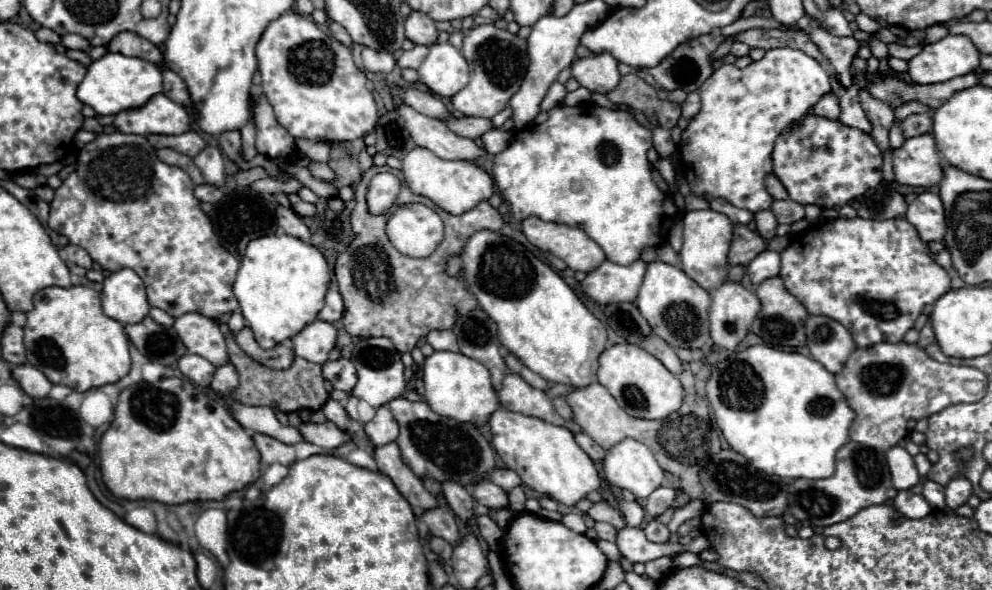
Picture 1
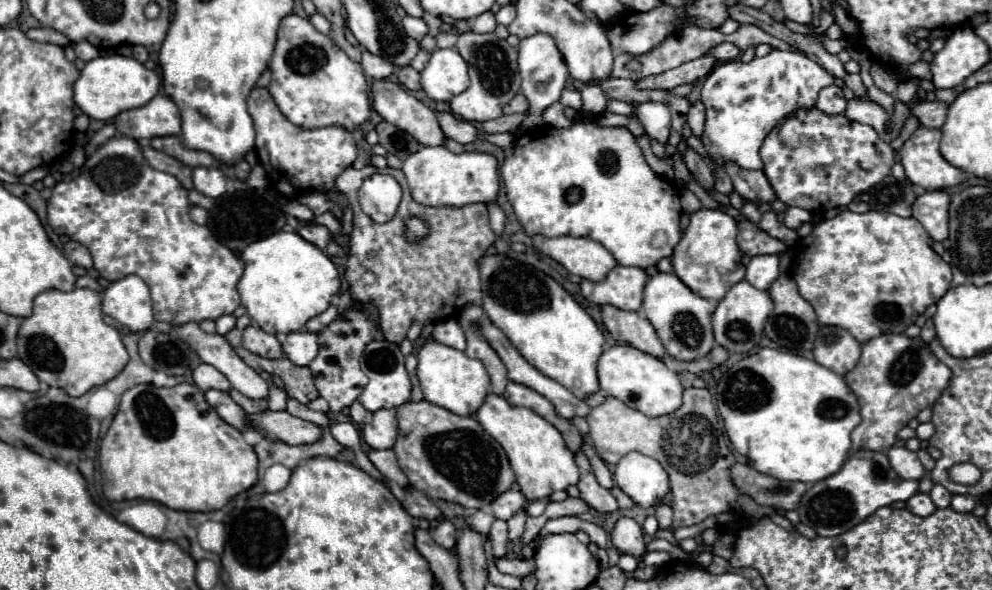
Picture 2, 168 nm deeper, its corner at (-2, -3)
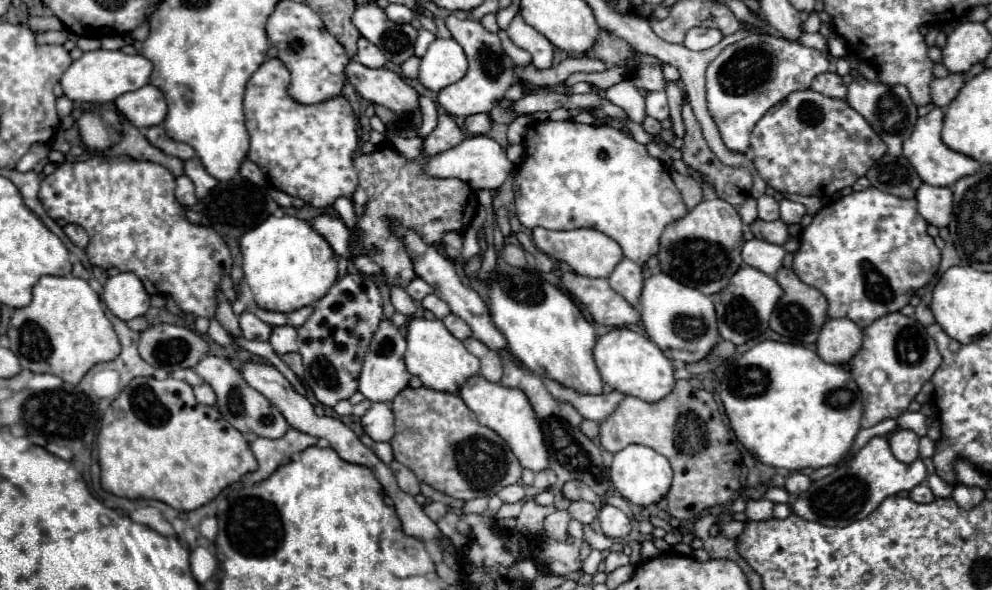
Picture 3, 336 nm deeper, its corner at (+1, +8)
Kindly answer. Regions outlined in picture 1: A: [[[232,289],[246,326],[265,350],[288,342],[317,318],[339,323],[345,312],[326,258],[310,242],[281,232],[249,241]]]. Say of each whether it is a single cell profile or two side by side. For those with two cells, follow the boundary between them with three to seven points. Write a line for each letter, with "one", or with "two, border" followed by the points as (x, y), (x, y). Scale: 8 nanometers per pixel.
A: two, border (333, 283), (324, 294), (323, 305), (319, 310), (318, 317)

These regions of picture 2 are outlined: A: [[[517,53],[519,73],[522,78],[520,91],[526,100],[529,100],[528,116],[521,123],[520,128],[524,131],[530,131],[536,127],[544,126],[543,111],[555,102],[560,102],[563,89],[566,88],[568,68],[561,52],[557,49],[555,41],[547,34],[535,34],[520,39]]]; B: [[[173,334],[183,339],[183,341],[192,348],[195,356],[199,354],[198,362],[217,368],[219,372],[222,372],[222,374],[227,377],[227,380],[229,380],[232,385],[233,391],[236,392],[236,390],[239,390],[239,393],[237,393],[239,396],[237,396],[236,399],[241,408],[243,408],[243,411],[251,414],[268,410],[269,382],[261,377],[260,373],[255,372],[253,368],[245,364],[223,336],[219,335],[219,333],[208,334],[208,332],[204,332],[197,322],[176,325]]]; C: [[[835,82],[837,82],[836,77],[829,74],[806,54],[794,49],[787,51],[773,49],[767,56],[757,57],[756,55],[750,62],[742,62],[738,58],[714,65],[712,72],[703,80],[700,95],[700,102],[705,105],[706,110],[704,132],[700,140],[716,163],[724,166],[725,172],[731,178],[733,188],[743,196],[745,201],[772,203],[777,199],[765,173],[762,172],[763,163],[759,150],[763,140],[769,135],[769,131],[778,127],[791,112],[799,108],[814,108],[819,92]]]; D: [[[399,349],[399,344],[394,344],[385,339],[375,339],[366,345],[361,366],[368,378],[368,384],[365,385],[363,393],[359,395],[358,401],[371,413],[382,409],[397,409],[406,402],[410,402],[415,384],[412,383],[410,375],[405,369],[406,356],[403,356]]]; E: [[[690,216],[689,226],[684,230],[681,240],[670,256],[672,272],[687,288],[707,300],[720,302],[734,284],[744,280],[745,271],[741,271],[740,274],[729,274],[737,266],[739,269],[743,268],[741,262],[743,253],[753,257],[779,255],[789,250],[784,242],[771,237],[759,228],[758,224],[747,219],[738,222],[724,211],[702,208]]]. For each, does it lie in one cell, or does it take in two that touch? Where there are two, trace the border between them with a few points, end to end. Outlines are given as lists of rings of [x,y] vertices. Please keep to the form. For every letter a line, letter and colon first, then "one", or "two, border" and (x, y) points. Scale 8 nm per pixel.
A: one
B: two, border (239, 396), (253, 399), (267, 401)
C: two, border (723, 165), (726, 160), (731, 160), (747, 169), (761, 170)
D: one
E: two, border (738, 222), (736, 244), (742, 253)

